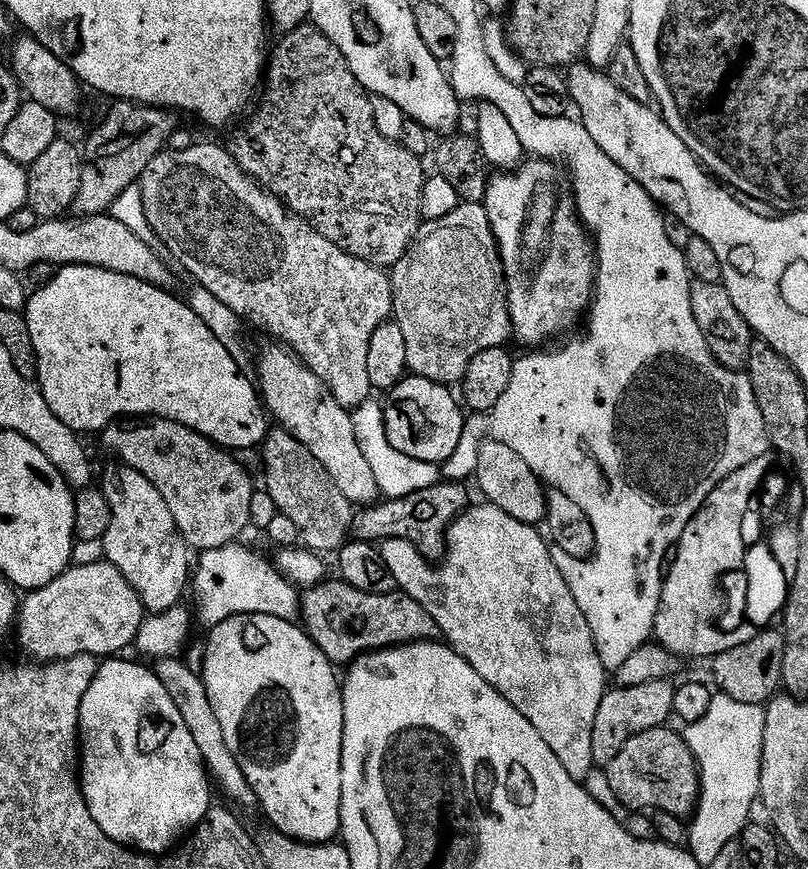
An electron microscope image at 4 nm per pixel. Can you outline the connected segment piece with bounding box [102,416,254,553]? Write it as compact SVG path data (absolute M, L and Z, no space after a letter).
M149 416L147 418L121 418L114 424L108 425L102 433L104 444L113 452L115 459L121 464L129 464L131 468L137 468L143 476L150 478L150 482L154 482L154 486L158 490L158 494L162 494L162 498L166 498L166 506L170 506L170 514L174 514L174 522L180 531L180 537L188 543L189 549L195 550L197 553L209 552L215 548L225 548L228 544L235 544L241 538L240 535L244 532L244 527L247 529L250 524L250 498L254 491L252 480L248 477L247 472L243 466L235 460L235 455L229 454L225 449L221 448L219 444L213 444L212 441L207 440L202 434L198 434L194 430L190 430L186 426L182 426L173 420L166 418L158 418L157 416Z

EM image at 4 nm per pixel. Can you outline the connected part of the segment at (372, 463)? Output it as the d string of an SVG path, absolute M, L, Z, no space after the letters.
M368 399L366 403L353 411L352 421L358 446L366 457L370 470L374 473L383 497L387 499L405 497L407 494L429 489L430 486L441 481L440 472L442 470L439 465L409 458L401 451L395 450L394 446L390 444L389 436L386 434L383 405L380 402L376 403L375 400Z

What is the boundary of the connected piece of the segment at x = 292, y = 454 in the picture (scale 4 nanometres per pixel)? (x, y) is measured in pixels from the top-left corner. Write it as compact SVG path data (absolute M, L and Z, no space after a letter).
M283 430L269 431L262 445L263 452L263 487L270 498L274 498L277 513L290 518L290 522L298 526L303 547L308 551L339 553L350 536L354 505L345 498L342 490L338 490L338 486L334 486L322 462L318 462L318 458L298 442L298 438Z

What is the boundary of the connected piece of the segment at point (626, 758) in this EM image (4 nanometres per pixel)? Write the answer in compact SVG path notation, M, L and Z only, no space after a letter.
M672 726L646 730L630 738L630 742L622 746L622 754L618 754L618 758L614 758L614 762L608 765L606 775L610 790L614 790L618 802L622 802L629 810L655 810L688 818L695 813L696 806L700 803L700 767L696 765L694 754L683 735L679 731L675 732Z

